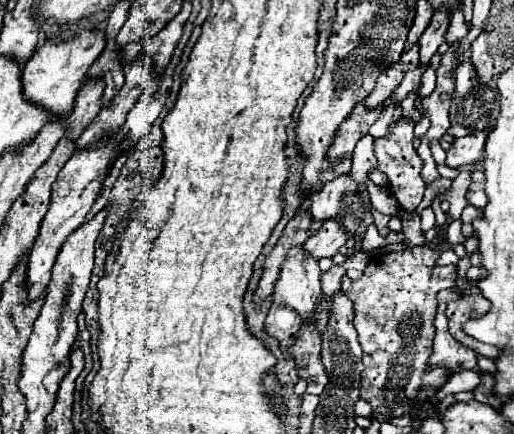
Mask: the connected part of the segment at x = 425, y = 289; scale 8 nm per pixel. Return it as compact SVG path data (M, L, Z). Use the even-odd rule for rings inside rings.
M428 246L376 254L358 280L348 276L342 278L340 292L354 304L354 328L364 352L360 396L374 404L374 412L380 412L386 418L404 416L404 412L412 410L420 400L432 398L448 380L448 368L430 368L428 360L436 334L436 294L438 290L452 288L452 284L456 284L456 268L438 266L436 250Z

